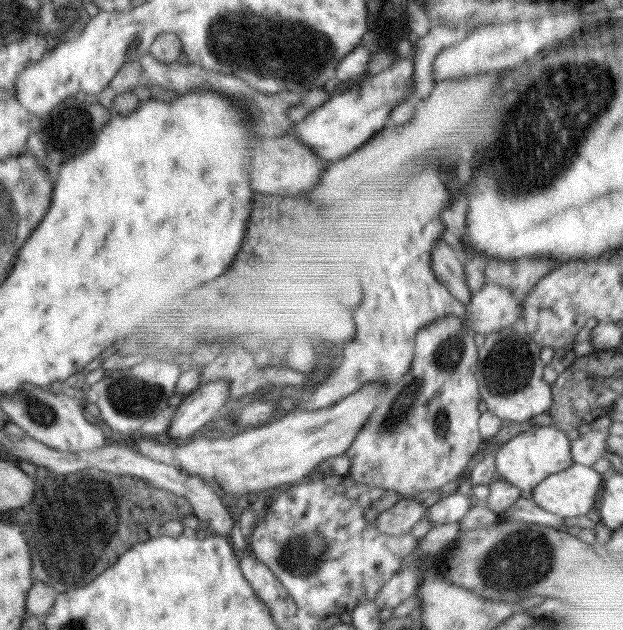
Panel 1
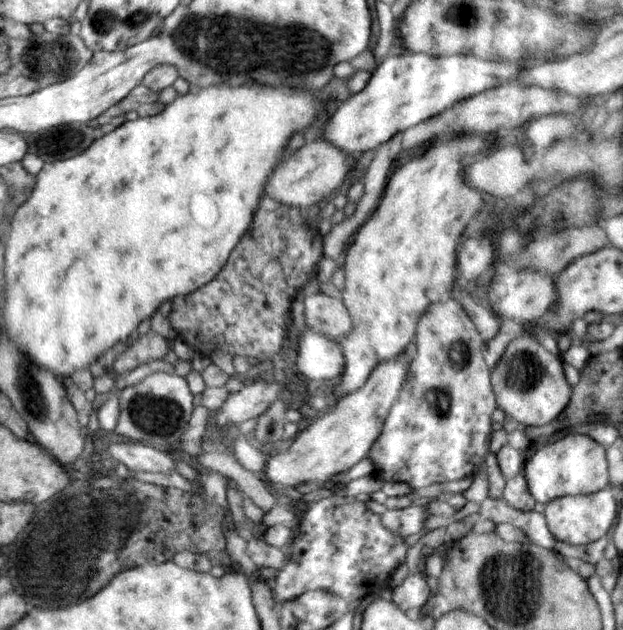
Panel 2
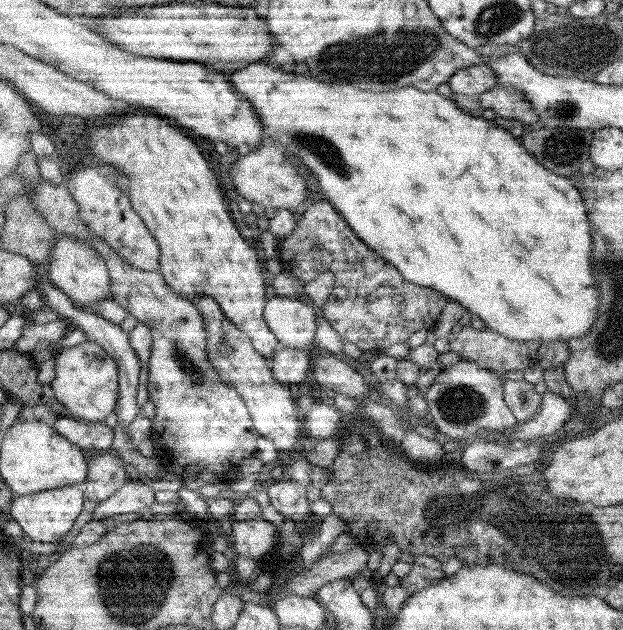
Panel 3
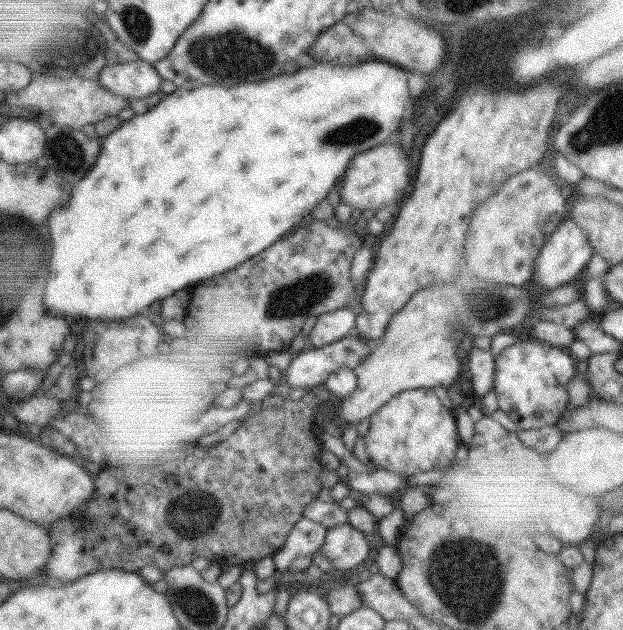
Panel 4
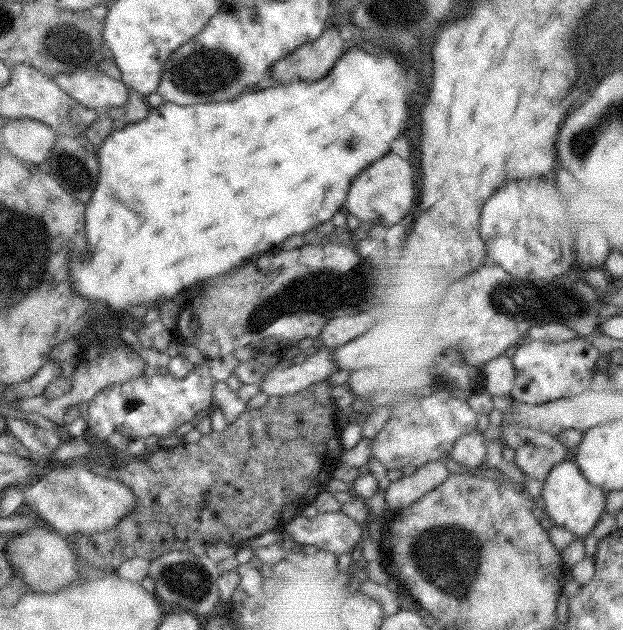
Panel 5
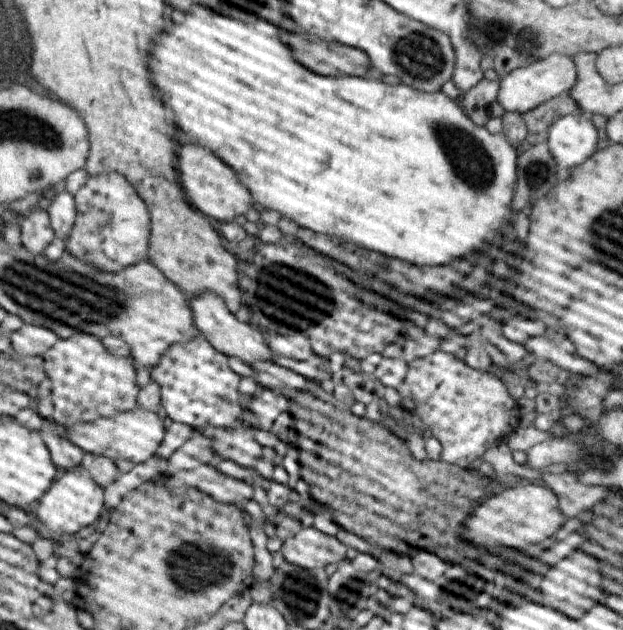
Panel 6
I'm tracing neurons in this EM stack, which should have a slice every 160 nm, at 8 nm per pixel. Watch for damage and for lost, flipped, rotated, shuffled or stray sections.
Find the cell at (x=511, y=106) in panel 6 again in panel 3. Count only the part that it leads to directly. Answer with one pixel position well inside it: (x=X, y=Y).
(x=472, y=82)

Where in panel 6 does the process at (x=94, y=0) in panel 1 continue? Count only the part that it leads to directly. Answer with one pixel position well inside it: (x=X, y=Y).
(x=424, y=0)

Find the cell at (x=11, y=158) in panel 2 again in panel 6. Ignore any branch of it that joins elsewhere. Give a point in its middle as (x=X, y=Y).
(x=572, y=139)

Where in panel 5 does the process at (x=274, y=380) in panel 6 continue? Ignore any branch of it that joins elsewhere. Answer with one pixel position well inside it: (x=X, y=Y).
(x=284, y=381)

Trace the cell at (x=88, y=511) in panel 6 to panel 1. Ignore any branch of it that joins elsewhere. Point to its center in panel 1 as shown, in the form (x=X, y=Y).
(x=567, y=495)

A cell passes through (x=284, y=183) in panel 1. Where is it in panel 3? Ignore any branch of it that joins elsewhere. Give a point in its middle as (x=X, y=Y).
(x=265, y=177)

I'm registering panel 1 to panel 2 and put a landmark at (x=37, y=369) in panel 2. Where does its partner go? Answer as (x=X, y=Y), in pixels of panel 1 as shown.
(x=23, y=368)

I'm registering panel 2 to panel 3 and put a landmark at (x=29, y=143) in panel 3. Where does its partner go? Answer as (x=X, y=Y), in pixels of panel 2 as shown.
(x=587, y=151)

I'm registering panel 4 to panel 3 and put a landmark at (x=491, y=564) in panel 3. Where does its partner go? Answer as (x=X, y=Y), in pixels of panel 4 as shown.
(x=131, y=564)

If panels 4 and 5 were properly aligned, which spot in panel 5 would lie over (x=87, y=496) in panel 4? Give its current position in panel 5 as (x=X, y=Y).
(x=95, y=492)

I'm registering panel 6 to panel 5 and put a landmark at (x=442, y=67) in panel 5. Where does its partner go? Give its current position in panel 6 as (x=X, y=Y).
(x=163, y=59)

